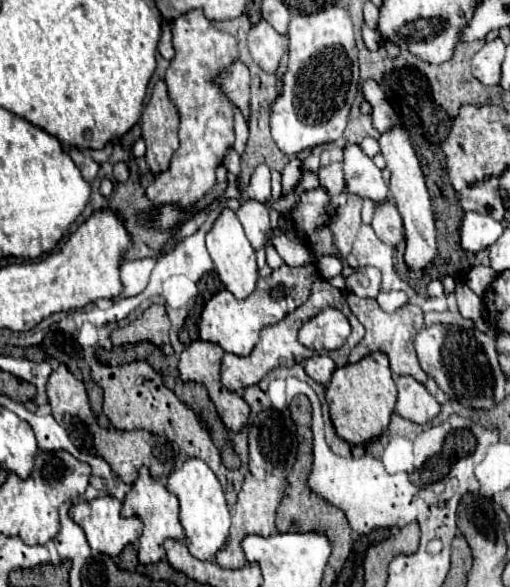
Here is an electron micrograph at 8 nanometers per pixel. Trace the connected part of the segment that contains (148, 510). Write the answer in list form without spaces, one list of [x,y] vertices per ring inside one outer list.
[[[146,467],[140,469],[136,483],[130,487],[130,493],[122,507],[122,517],[138,517],[144,523],[144,533],[140,537],[140,547],[138,547],[138,561],[142,565],[158,563],[164,559],[166,539],[176,539],[176,541],[184,539],[184,531],[178,521],[178,499],[172,493],[168,493],[168,489],[162,487],[158,479],[150,477]]]

